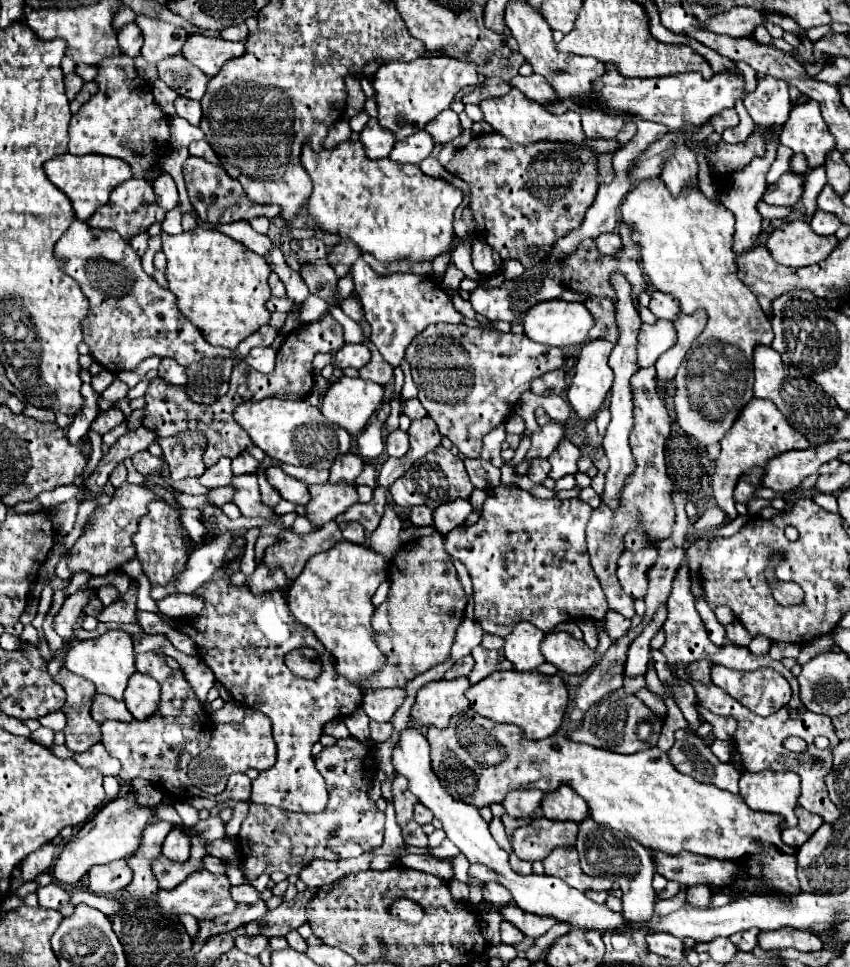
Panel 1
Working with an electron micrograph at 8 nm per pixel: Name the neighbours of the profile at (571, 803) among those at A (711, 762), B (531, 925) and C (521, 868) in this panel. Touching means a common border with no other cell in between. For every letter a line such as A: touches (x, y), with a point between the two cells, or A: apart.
A: apart
B: apart
C: apart

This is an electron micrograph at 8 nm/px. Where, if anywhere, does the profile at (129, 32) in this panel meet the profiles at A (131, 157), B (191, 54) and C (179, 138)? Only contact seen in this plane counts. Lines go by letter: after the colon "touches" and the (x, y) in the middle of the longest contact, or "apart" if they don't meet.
A: touches (128, 55)
B: apart
C: apart

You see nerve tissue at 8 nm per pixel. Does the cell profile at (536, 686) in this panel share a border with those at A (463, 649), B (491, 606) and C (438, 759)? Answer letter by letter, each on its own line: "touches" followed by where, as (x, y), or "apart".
A: apart
B: apart
C: touches (512, 723)

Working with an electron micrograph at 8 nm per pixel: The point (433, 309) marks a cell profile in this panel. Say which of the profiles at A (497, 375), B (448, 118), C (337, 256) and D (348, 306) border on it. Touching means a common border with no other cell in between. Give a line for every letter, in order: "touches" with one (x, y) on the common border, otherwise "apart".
A: touches (426, 327)
B: apart
C: touches (353, 263)
D: touches (361, 305)

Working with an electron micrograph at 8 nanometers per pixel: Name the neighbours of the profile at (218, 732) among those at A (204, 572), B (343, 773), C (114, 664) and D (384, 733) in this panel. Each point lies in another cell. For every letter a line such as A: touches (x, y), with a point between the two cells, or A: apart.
A: apart
B: apart
C: apart
D: apart

